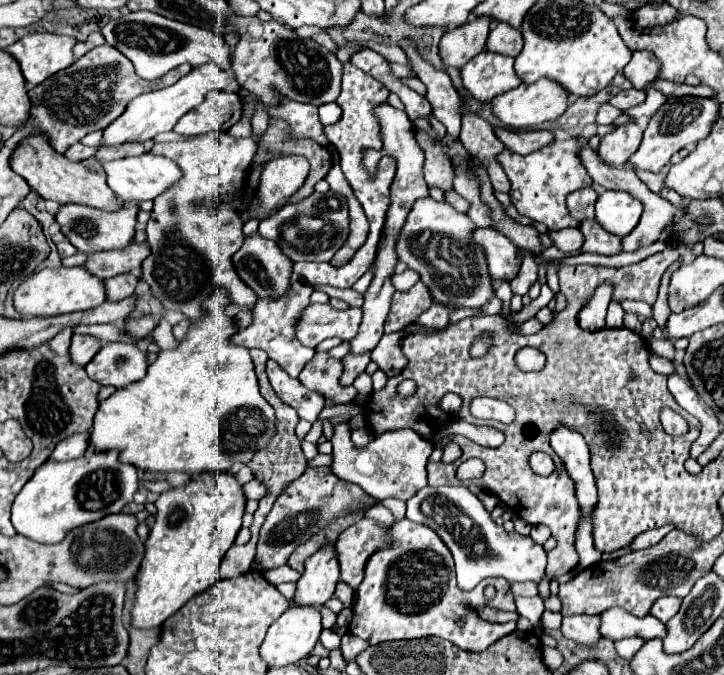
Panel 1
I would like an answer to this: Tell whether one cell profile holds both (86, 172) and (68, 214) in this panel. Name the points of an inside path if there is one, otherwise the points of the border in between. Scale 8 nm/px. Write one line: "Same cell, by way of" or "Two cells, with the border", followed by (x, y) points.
Two cells, with the border (61, 205), (78, 203), (92, 205), (94, 208), (99, 208), (103, 211), (116, 211), (120, 207), (120, 203)

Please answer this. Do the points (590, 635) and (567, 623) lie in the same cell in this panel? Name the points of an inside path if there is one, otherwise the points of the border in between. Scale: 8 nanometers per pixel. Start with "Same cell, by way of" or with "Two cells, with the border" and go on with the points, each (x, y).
Same cell, by way of (575, 623)

